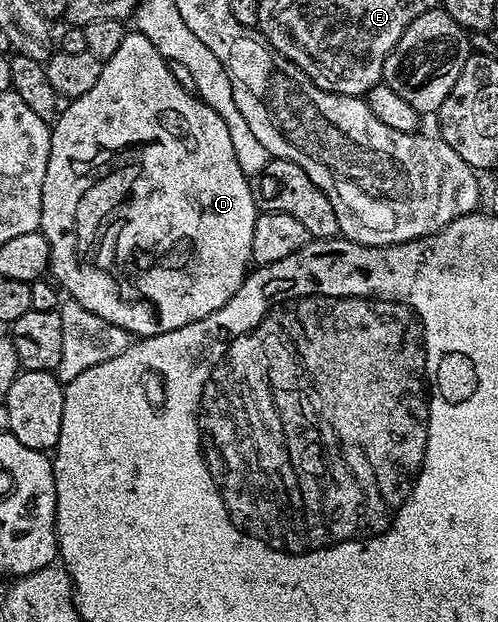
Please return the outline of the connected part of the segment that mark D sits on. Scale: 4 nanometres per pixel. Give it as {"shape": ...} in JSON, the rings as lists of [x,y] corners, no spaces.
{"shape":[[[135,30],[125,31],[118,50],[114,50],[114,54],[103,61],[102,74],[98,74],[98,82],[94,82],[94,87],[67,106],[69,108],[65,112],[63,109],[51,125],[50,158],[46,162],[46,182],[42,182],[39,231],[43,232],[50,248],[50,272],[55,283],[65,293],[68,291],[67,295],[77,300],[91,314],[104,318],[114,326],[120,326],[136,338],[178,330],[226,306],[226,302],[234,298],[250,271],[250,238],[254,236],[254,222],[258,215],[250,178],[242,166],[238,166],[238,157],[234,155],[226,122],[222,122],[222,118],[218,118],[218,114],[214,114],[214,110],[210,110],[210,106],[206,106],[199,96],[179,84],[168,69],[168,61],[162,58],[162,54],[158,54],[158,50],[154,50],[150,38]]]}

